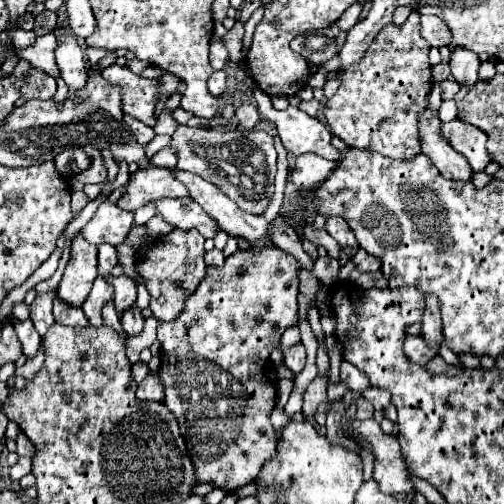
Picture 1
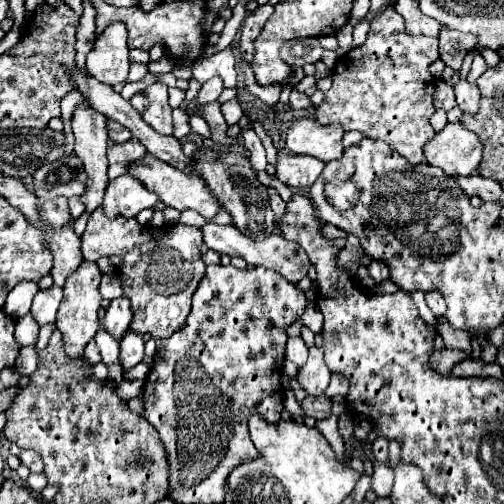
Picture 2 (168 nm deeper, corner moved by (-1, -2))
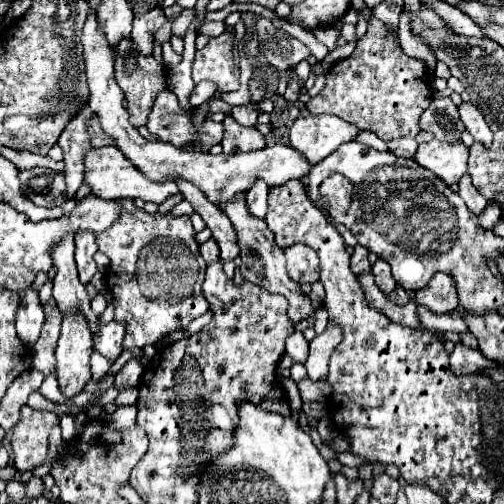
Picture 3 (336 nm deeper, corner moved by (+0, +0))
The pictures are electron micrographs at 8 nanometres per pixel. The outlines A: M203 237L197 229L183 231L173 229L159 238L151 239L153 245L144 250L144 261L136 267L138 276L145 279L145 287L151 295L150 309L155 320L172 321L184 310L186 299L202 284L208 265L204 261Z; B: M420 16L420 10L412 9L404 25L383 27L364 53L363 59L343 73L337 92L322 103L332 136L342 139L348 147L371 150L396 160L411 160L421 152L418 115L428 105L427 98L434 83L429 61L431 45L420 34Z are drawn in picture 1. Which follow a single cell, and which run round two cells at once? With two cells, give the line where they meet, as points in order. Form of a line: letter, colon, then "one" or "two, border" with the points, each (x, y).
A: one
B: one

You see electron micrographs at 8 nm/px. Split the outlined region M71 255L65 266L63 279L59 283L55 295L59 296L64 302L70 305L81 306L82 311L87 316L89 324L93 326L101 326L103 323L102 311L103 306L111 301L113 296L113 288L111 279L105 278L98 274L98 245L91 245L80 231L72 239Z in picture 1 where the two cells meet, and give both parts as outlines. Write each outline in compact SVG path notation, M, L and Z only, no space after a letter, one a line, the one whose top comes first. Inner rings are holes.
M80 231L72 239L71 255L55 295L70 305L81 306L98 277L98 245L91 245Z
M98 274L89 296L86 297L86 301L81 305L81 309L85 313L85 316L87 316L90 325L101 326L103 323L101 309L103 309L105 303L111 301L112 296L113 288L111 279Z

